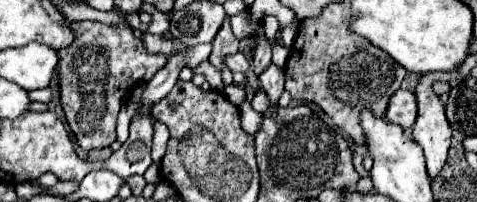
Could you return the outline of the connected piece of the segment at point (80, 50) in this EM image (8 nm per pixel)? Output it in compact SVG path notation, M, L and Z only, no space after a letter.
M79 21L71 23L71 29L75 31L75 41L57 51L61 105L79 147L87 153L91 149L109 147L115 141L115 121L123 99L131 95L135 83L147 83L147 79L163 69L167 57L149 55L129 25L107 27L97 21Z

